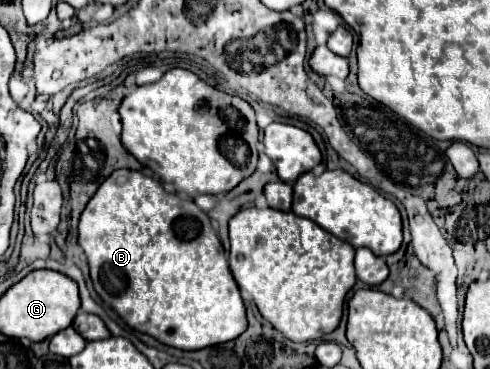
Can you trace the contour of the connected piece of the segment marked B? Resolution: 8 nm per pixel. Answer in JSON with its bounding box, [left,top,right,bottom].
[78,170,248,350]

